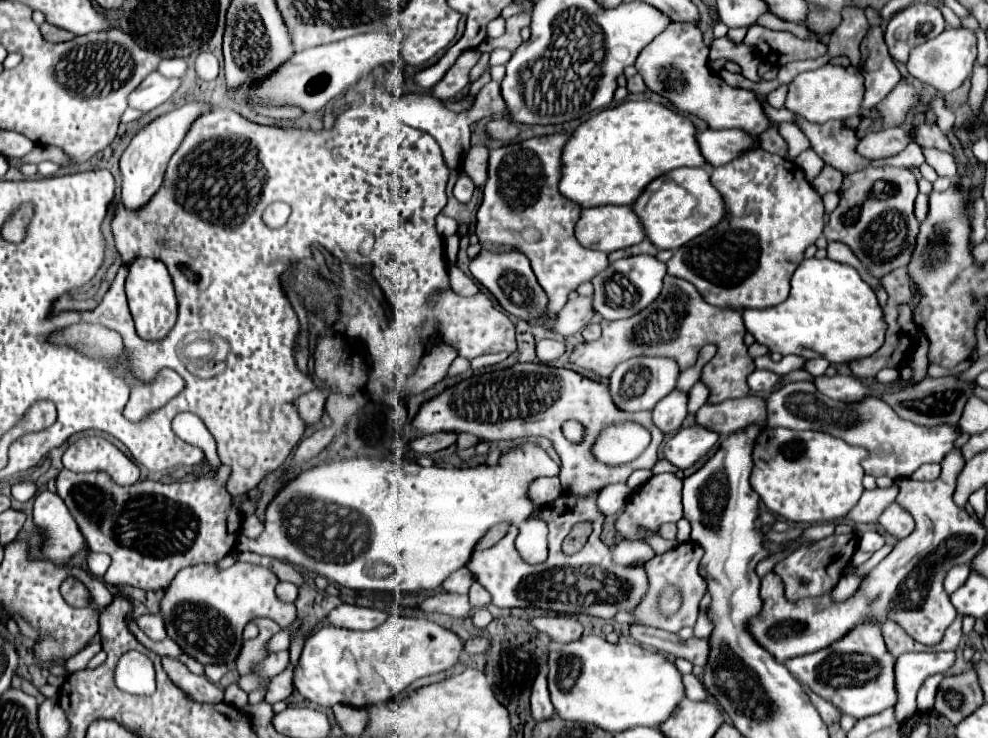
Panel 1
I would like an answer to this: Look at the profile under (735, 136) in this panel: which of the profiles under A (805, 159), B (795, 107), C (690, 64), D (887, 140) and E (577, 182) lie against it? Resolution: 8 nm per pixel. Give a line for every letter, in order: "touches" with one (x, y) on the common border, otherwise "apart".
A: apart
B: apart
C: touches (734, 128)
D: apart
E: touches (700, 151)

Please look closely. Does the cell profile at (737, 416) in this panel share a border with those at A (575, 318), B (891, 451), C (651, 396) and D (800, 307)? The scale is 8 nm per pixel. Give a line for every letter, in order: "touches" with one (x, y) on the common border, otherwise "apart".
A: apart
B: touches (766, 411)
C: apart
D: apart

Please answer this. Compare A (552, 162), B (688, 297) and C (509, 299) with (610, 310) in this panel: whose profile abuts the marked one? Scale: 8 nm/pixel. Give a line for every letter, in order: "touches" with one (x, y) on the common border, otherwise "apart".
A: touches (599, 272)
B: touches (641, 310)
C: apart

